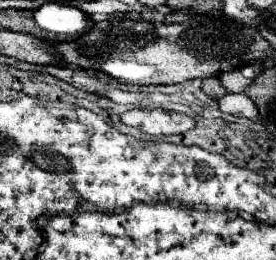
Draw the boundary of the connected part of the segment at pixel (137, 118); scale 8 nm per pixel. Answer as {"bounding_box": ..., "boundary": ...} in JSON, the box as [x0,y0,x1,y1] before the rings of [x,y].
{"bounding_box":[121,109,195,135],"boundary":[[[133,109],[123,113],[121,121],[129,127],[141,129],[147,135],[179,135],[195,127],[195,121],[189,115],[163,111],[163,109],[153,109],[153,111]]]}

